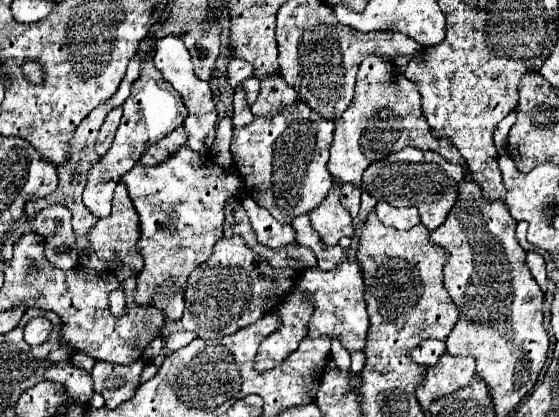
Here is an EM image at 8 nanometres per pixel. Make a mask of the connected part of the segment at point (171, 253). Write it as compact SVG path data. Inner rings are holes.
M186 145L180 147L174 155L170 155L170 159L166 159L158 165L144 167L144 165L136 163L126 175L122 175L120 181L128 187L128 193L134 201L138 215L140 215L140 227L142 227L138 251L142 251L144 269L138 273L138 285L136 285L134 301L138 305L150 305L154 301L154 289L162 281L174 279L174 285L184 289L186 279L194 271L194 267L204 263L210 257L216 241L222 237L224 205L230 197L242 195L242 181L234 171L220 169L208 155L194 153Z

